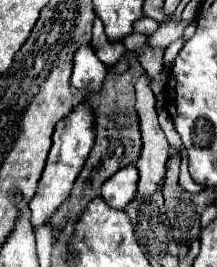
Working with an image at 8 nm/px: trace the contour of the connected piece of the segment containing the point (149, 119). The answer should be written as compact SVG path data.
M143 75L137 85L137 113L141 119L141 137L143 137L143 151L137 161L139 169L139 185L137 185L137 199L151 197L157 187L161 185L165 171L167 171L167 159L171 157L171 147L165 139L165 133L161 131L157 123L155 113L155 97L149 85L149 75Z

